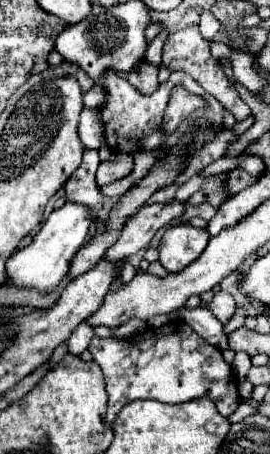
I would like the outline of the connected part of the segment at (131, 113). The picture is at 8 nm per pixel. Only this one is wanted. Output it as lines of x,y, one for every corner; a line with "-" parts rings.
108,70
104,74
104,92
106,92
106,104
100,106
100,118
102,118
102,124
104,124
104,140
106,140
106,146
112,150
112,152
122,152
122,154
136,154
136,152
142,152
142,150
148,150
148,152
154,152
158,160
166,158
168,152
176,146
176,142
180,142
180,132
176,130
176,134
172,134
172,138
160,138
160,134
156,134
156,130
160,130
160,122
162,122
162,116
164,116
164,110
168,106
168,100
170,100
170,94
174,92
174,88
182,86
184,90
188,90
190,94
198,94
202,96
210,108
206,112
196,112
192,114
192,122
196,120
214,120
214,130
220,132
222,124
224,124
224,112
226,108
208,92
204,92
200,86
196,86
196,82
192,82
192,78
188,78
186,74
180,74
180,72
172,72
170,78
158,86
158,90
154,94
140,94
126,78
122,78
120,74

